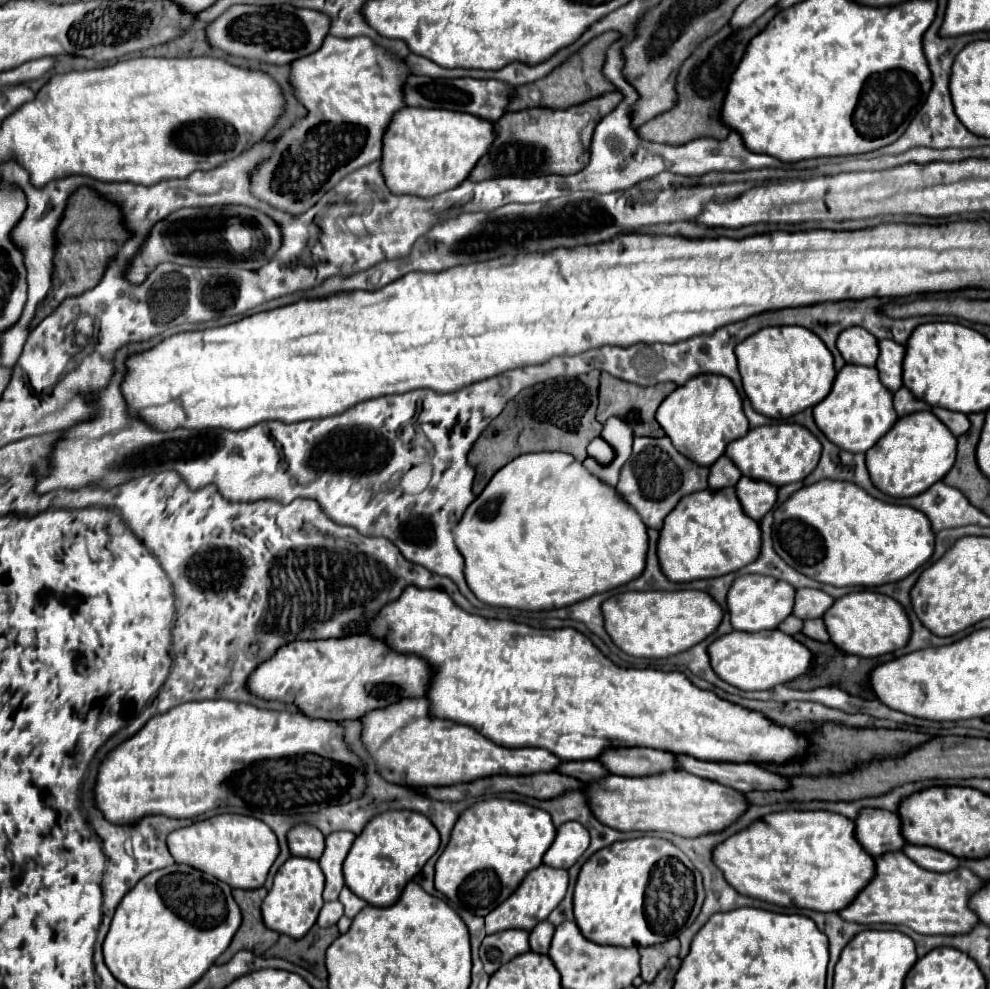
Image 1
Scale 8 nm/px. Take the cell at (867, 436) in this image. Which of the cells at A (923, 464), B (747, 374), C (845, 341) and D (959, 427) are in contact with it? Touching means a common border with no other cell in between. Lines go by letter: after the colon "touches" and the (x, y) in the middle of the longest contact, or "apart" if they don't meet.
A: touches (881, 437)
B: touches (829, 391)
C: touches (860, 365)
D: apart

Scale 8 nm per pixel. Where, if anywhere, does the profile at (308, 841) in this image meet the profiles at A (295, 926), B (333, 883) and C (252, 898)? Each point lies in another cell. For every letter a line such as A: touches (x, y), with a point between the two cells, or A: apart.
A: touches (305, 857)
B: touches (324, 848)
C: apart

